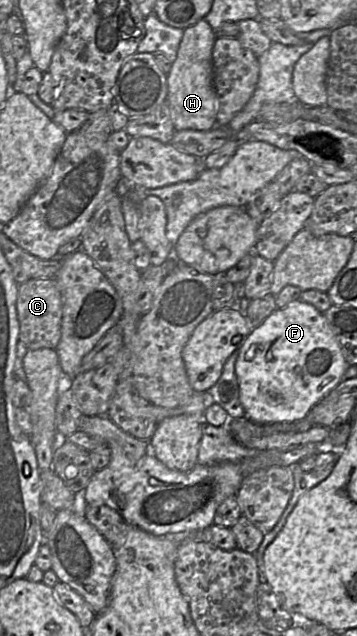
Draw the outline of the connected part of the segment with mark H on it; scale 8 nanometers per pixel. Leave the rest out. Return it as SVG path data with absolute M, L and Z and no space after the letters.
M201 19L184 29L176 60L167 75L167 103L176 131L209 131L217 126L218 98L213 85L212 51L215 30Z

